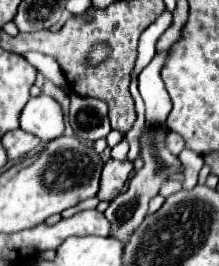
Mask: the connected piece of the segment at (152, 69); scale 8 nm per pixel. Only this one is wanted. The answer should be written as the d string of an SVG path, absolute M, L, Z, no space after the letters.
M165 53L153 57L153 61L139 75L139 93L145 101L145 119L149 129L167 129L167 115L171 111L171 99L161 81L161 67Z

